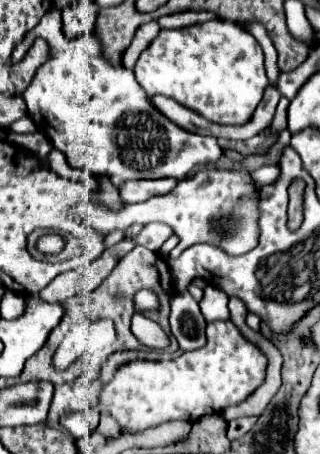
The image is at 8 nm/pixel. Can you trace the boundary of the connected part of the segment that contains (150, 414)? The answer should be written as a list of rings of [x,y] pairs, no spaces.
[[[232,321],[208,323],[206,337],[208,343],[202,349],[182,353],[172,361],[134,359],[124,363],[112,381],[102,387],[96,411],[110,413],[118,421],[120,433],[140,433],[166,421],[196,421],[242,403],[264,383],[266,355]]]

